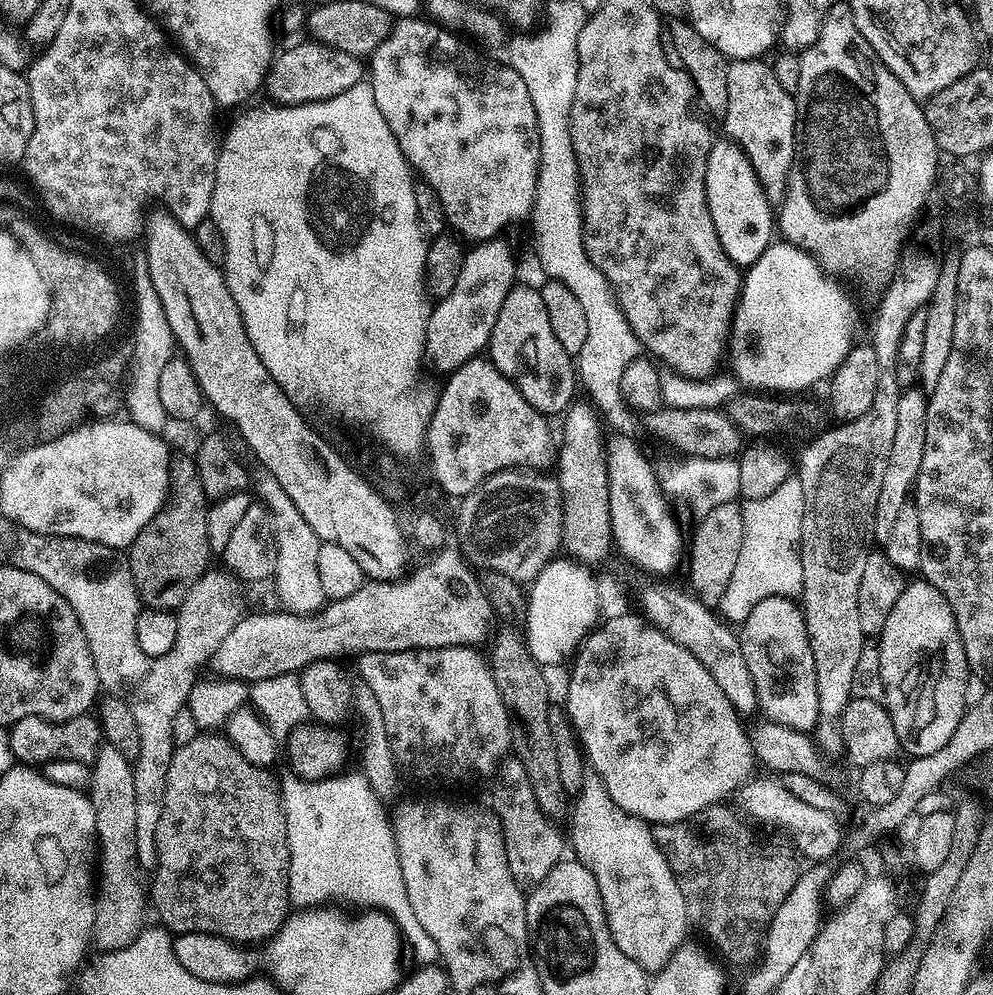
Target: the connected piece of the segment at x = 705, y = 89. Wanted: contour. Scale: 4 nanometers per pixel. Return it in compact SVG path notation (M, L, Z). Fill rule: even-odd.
M668 18L661 23L660 41L666 58L676 68L681 68L692 80L694 104L701 117L709 121L723 121L728 105L728 66L729 61L694 26L684 18Z

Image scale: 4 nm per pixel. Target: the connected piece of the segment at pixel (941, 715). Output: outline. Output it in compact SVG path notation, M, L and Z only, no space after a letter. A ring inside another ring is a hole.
M916 578L913 584L905 583L903 594L898 598L898 602L894 602L894 610L890 610L890 618L886 618L886 626L882 626L878 645L882 683L885 686L883 705L894 722L894 734L898 734L901 749L905 753L908 751L908 756L912 758L933 754L946 746L946 742L950 742L950 734L958 730L958 722L964 717L966 705L969 703L970 669L950 604L946 602L946 598L942 598L942 594L933 584L923 578Z

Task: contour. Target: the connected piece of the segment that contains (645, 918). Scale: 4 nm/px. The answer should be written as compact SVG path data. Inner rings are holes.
M589 778L584 789L575 799L570 810L572 820L572 836L570 832L570 848L574 851L575 859L579 860L590 874L594 874L594 882L598 882L598 890L602 894L604 913L610 926L610 934L626 954L626 958L634 958L638 966L642 966L649 974L659 974L671 962L672 957L680 951L684 940L690 932L690 921L686 902L682 898L682 890L678 890L678 882L652 837L652 828L645 821L632 816L606 790L602 781Z

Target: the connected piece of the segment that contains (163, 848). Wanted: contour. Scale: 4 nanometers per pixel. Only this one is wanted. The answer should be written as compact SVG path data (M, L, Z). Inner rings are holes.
M198 734L190 742L179 745L176 753L172 756L170 762L170 774L166 774L166 794L162 798L162 818L158 818L158 834L156 835L156 867L151 873L152 876L152 892L150 888L150 904L156 907L156 912L160 915L159 923L167 928L169 933L179 934L182 932L201 932L202 934L210 934L211 936L221 936L223 940L230 940L234 944L241 946L260 946L272 939L276 932L283 926L284 921L290 915L290 901L288 899L288 867L290 866L290 846L288 845L288 835L286 834L286 818L284 817L284 806L282 803L281 793L278 791L278 784L272 781L273 773L267 768L258 768L246 762L242 758L242 754L238 749L228 741L227 735L224 734Z

